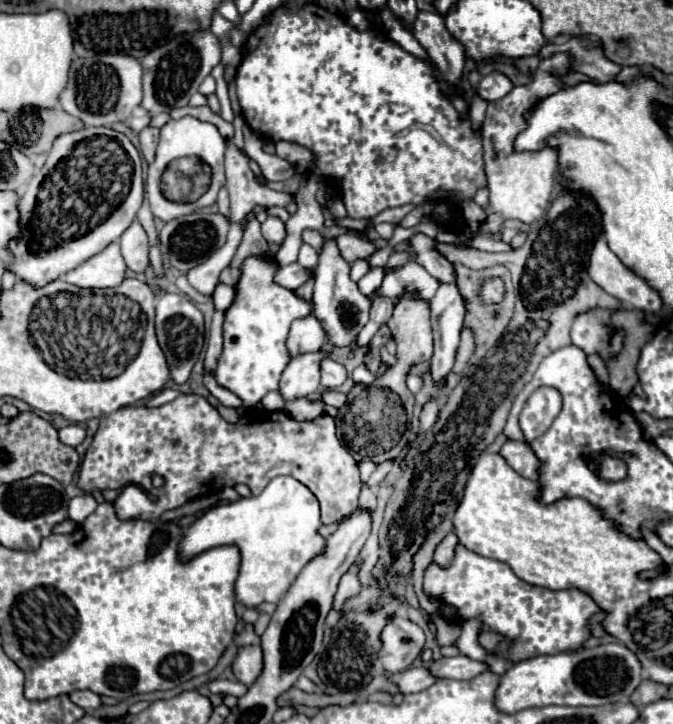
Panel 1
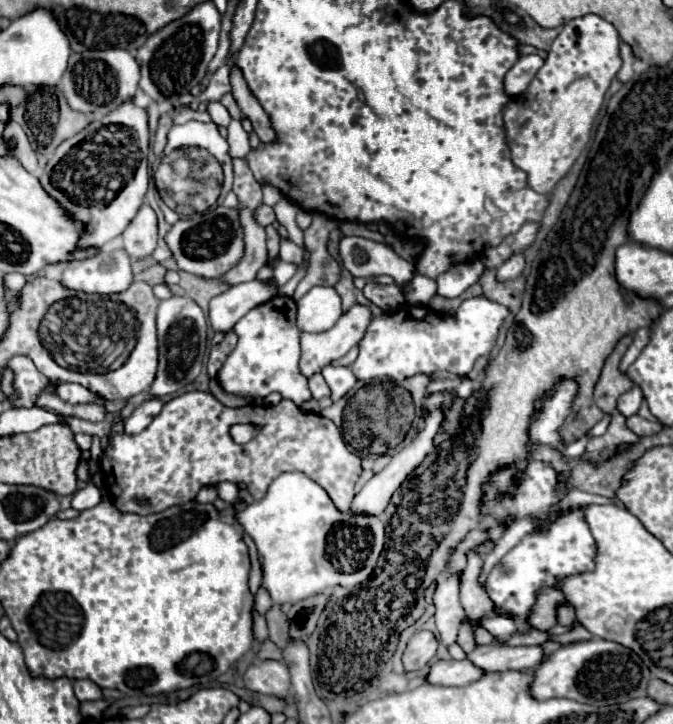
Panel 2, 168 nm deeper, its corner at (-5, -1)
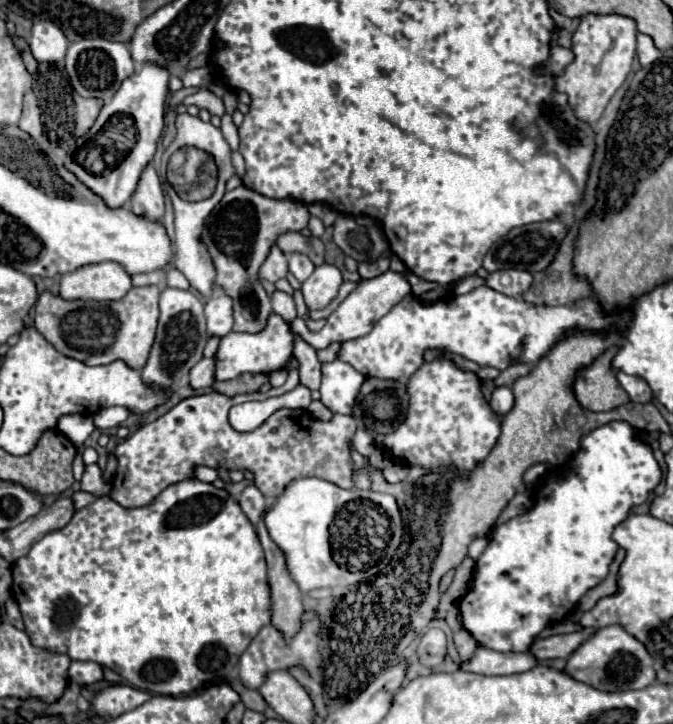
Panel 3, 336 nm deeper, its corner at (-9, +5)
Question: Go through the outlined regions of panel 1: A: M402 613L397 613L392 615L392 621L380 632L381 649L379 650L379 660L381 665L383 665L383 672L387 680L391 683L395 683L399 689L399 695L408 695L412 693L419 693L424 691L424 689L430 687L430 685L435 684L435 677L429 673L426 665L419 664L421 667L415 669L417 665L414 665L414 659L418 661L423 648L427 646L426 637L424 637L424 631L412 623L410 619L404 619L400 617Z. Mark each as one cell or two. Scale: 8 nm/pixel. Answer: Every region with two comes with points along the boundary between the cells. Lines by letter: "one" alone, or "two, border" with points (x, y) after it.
A: two, border (413, 665), (398, 672), (386, 673)

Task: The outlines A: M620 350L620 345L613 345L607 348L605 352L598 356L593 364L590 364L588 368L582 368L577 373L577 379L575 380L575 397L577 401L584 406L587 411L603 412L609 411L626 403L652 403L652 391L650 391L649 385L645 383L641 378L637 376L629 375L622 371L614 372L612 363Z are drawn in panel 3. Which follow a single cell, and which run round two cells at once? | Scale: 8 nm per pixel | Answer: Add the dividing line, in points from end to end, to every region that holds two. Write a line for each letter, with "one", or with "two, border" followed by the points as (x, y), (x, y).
A: two, border (615, 372), (617, 383), (630, 401)

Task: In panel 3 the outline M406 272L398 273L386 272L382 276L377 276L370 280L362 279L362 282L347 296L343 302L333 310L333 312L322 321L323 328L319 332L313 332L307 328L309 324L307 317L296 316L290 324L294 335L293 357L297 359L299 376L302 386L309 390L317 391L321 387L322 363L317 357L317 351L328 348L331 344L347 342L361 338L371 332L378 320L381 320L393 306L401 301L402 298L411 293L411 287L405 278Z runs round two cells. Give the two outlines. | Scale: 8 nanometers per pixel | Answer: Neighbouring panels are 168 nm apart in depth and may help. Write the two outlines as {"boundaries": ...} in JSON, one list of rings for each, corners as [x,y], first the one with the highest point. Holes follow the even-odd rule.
{"boundaries":[[[[386,272],[382,276],[377,276],[370,280],[362,279],[362,282],[347,296],[343,302],[333,310],[333,312],[322,321],[323,328],[319,332],[313,332],[307,328],[309,324],[307,317],[296,316],[293,323],[290,324],[292,332],[299,335],[301,339],[309,344],[309,347],[314,348],[316,351],[328,348],[331,344],[347,342],[361,338],[371,332],[373,326],[378,320],[381,320],[393,306],[401,301],[402,298],[411,293],[411,287],[408,280],[405,278],[406,272],[398,273]]],[[[294,335],[293,357],[297,359],[299,376],[302,386],[317,391],[321,387],[322,363],[317,351],[309,347],[299,335]]]]}

